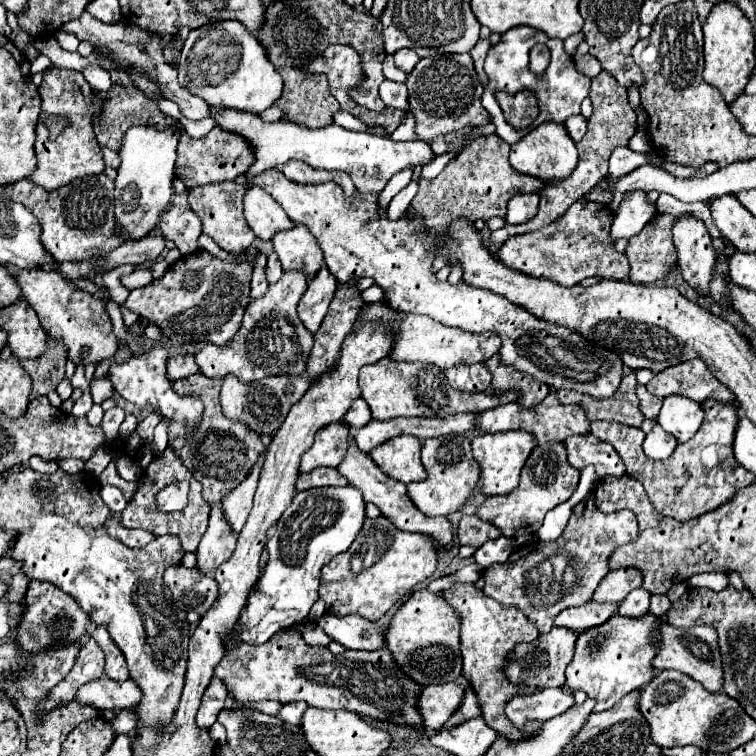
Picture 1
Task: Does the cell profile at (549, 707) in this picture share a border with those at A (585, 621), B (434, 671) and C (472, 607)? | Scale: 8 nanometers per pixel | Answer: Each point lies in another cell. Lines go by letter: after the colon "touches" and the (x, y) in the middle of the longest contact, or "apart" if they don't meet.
A: apart
B: apart
C: touches (525, 721)

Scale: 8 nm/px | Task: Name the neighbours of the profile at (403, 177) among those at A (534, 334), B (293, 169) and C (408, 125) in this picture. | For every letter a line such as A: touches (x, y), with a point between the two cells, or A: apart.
A: touches (378, 203)
B: apart
C: apart

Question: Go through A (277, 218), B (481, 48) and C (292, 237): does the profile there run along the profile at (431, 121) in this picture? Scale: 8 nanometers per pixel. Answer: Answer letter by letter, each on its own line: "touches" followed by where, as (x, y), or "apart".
A: apart
B: touches (475, 70)
C: apart

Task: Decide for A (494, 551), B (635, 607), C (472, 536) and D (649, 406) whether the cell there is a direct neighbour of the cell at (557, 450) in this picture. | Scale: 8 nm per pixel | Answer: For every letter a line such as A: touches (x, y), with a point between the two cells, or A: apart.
A: touches (507, 537)
B: apart
C: touches (489, 523)
D: apart

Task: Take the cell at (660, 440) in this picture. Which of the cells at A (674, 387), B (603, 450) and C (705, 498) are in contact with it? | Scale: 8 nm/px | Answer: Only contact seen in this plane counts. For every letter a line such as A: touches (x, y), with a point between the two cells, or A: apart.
A: apart
B: apart
C: touches (651, 457)

